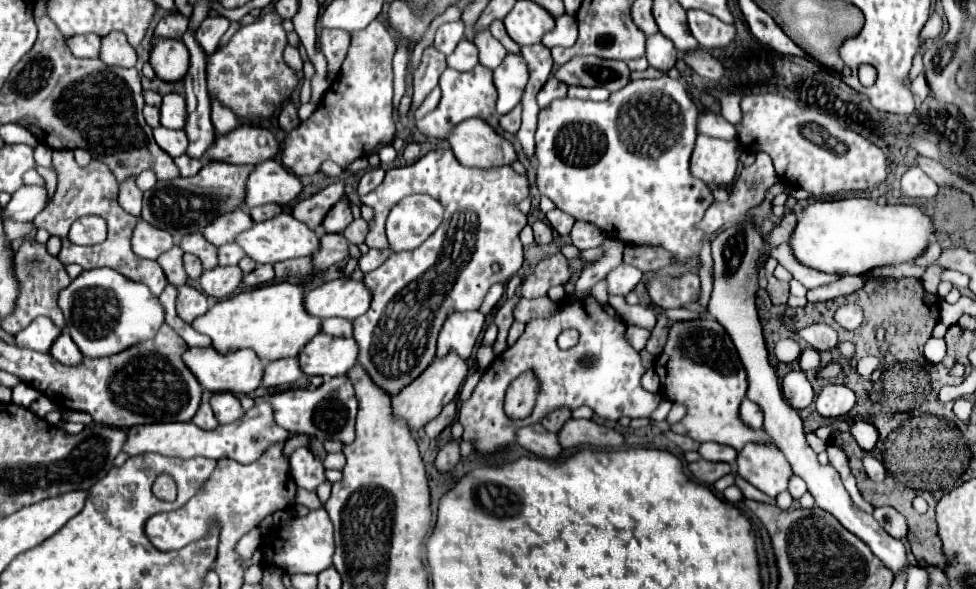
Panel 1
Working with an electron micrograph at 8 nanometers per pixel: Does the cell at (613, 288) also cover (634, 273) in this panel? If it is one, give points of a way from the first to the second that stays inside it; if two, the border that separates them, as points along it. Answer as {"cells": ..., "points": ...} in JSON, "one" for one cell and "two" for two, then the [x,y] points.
{"cells":"one","points":[[620,280]]}

